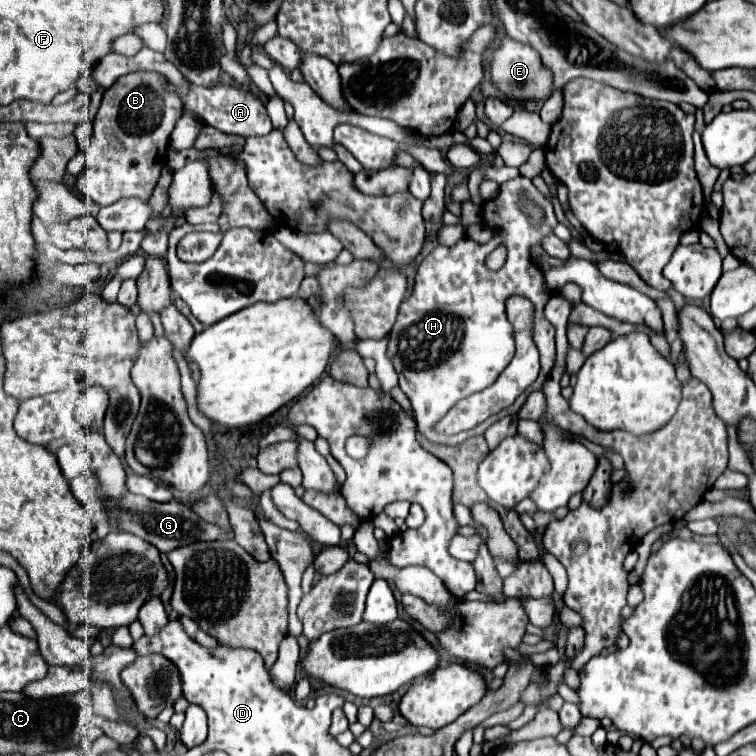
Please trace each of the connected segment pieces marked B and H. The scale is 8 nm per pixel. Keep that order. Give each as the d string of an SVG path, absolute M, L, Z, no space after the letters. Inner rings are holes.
M132 72L132 74L120 76L104 92L102 106L94 120L94 138L86 154L88 164L86 164L86 170L78 176L78 190L86 194L88 198L92 198L98 206L114 204L120 198L140 198L146 202L152 196L152 190L156 188L156 182L160 178L160 170L166 162L170 132L174 130L174 124L182 116L180 100L164 92L162 80L164 76L160 76L158 72Z
M518 176L500 184L498 196L486 200L480 212L482 224L492 232L492 238L486 244L478 244L466 236L452 248L436 246L418 266L414 290L410 298L400 304L398 320L390 332L388 342L388 358L398 372L400 388L410 398L418 430L430 442L438 444L460 444L472 436L484 434L484 430L492 422L500 420L500 416L504 418L508 414L516 414L526 402L528 394L542 388L556 362L554 326L543 315L546 302L554 294L544 284L544 272L530 260L530 246L540 244L542 238L552 234L558 224L550 200L532 184L532 180ZM520 190L526 190L528 196L536 200L536 204L542 204L546 220L540 228L532 228L528 224L528 216L520 212L520 204L516 204ZM500 244L508 248L508 260L498 272L492 272L484 266L484 260ZM510 296L522 296L534 305L532 338L540 354L540 376L530 388L524 390L524 396L518 396L510 408L490 416L476 428L454 436L434 432L434 426L458 400L494 384L500 372L510 364L514 356L514 330L506 316L506 300Z

